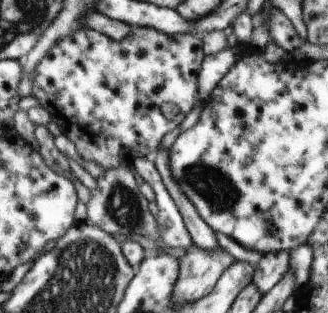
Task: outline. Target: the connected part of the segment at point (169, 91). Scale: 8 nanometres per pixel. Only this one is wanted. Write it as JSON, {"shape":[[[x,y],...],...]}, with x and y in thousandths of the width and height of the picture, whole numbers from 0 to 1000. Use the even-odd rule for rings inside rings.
{"shape":[[[265,83],[226,105],[216,118],[189,125],[186,134],[159,150],[159,160],[119,195],[107,220],[107,252],[98,249],[98,297],[119,319],[119,335],[140,345],[162,377],[180,377],[174,396],[180,396],[192,419],[186,450],[204,457],[210,466],[229,466],[235,492],[253,511],[284,511],[323,546],[363,534],[393,534],[399,540],[412,524],[415,505],[433,498],[466,505],[476,479],[491,466],[488,454],[500,447],[500,435],[527,412],[540,412],[570,364],[588,351],[595,329],[604,323],[604,236],[625,182],[610,109],[555,105],[518,115],[463,89],[418,86],[402,93],[393,121],[357,131],[354,125],[332,121],[329,112],[317,112],[308,99],[274,93]],[[491,332],[534,332],[546,345],[546,361],[530,380],[509,383],[491,361]]]}

